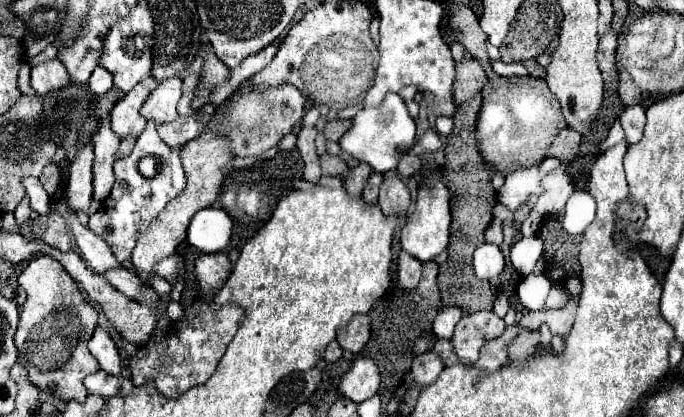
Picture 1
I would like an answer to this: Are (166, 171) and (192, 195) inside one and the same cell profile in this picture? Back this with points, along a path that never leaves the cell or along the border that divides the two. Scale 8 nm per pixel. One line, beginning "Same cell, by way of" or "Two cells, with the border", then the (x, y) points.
Two cells, with the border (146, 227), (175, 196), (178, 196), (185, 189), (186, 178), (181, 164), (180, 149)

